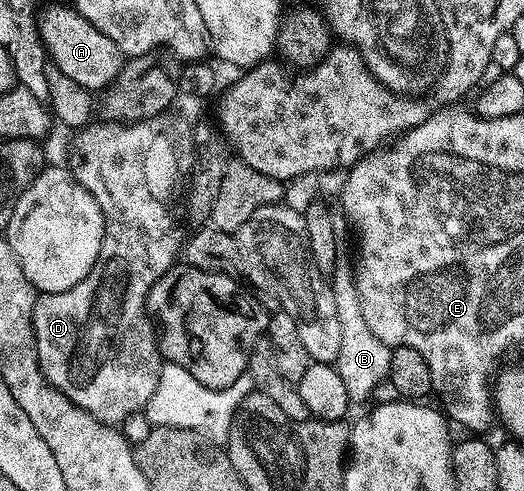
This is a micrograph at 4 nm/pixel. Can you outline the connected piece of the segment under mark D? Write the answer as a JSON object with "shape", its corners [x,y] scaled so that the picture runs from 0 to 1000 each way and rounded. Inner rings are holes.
{"shape":[[[195,242],[189,255],[174,251],[139,273],[141,289],[134,295],[130,342],[149,377],[166,385],[179,399],[195,432],[198,479],[195,481],[191,519],[183,519],[183,536],[176,544],[176,552],[168,552],[168,560],[160,560],[160,568],[153,568],[153,576],[145,576],[145,585],[130,585],[130,593],[115,593],[113,597],[82,597],[67,603],[65,631],[57,642],[59,662],[65,668],[65,705],[73,717],[73,754],[78,756],[86,782],[107,798],[122,802],[147,833],[156,833],[168,847],[193,857],[204,870],[223,868],[227,864],[223,857],[235,855],[233,859],[239,859],[248,853],[239,853],[239,849],[248,849],[254,841],[269,843],[277,835],[279,823],[290,813],[290,796],[298,796],[298,780],[305,772],[313,729],[302,717],[302,686],[296,664],[290,660],[290,648],[279,627],[279,611],[294,578],[319,552],[332,546],[351,507],[340,497],[340,483],[309,483],[309,377],[302,377],[302,369],[309,369],[309,360],[302,360],[302,352],[294,352],[294,287],[286,287],[286,279],[279,279],[279,271],[286,271],[286,255],[267,255],[261,246],[248,251],[256,263],[225,263],[231,246]],[[248,271],[263,271],[263,287],[256,287],[256,279],[248,279]]]}

